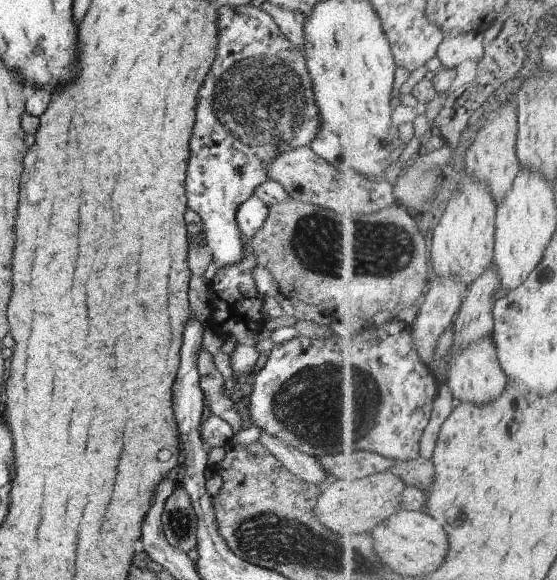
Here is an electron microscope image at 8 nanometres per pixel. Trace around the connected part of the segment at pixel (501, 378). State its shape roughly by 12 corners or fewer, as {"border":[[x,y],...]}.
{"border":[[493,334],[450,360],[447,382],[458,402],[482,405],[510,378]]}

